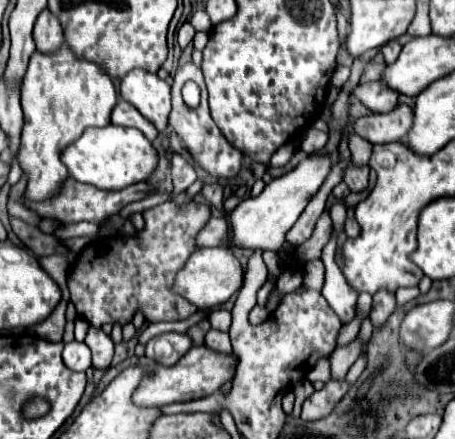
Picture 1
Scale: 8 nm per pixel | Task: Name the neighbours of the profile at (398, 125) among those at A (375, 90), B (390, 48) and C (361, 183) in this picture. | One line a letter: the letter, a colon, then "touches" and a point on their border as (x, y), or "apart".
A: touches (386, 112)
B: apart
C: apart

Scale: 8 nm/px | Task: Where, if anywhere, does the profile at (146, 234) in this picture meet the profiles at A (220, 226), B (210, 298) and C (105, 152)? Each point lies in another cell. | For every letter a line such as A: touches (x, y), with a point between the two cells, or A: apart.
A: touches (200, 230)
B: touches (174, 280)
C: apart

